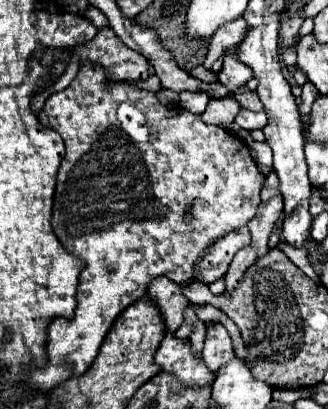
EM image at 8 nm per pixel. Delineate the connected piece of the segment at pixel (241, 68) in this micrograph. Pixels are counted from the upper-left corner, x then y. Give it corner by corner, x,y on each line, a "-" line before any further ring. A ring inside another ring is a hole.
227,49
223,53
223,67
217,75
219,83
223,83
233,93
239,87
243,87
251,77
253,77
253,71
243,61
237,61
237,57
233,57
233,49

